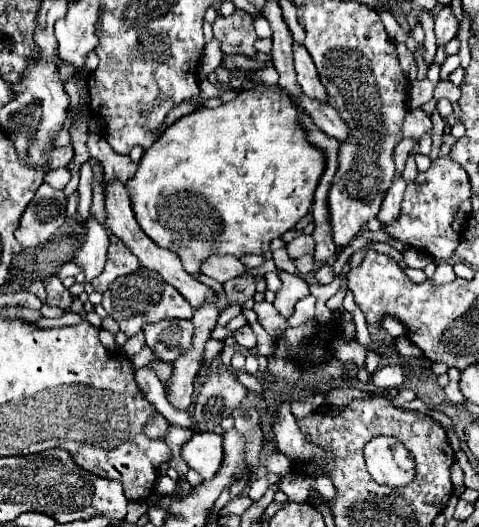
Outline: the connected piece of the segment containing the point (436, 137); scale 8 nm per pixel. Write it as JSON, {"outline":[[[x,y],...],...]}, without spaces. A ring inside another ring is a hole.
{"outline":[[[435,112],[433,116],[431,116],[431,120],[433,120],[433,150],[431,150],[431,160],[435,160],[437,158],[437,152],[439,152],[439,148],[441,148],[441,134],[443,134],[443,128],[445,128],[445,122],[443,122],[443,118],[439,116],[439,112]]]}

